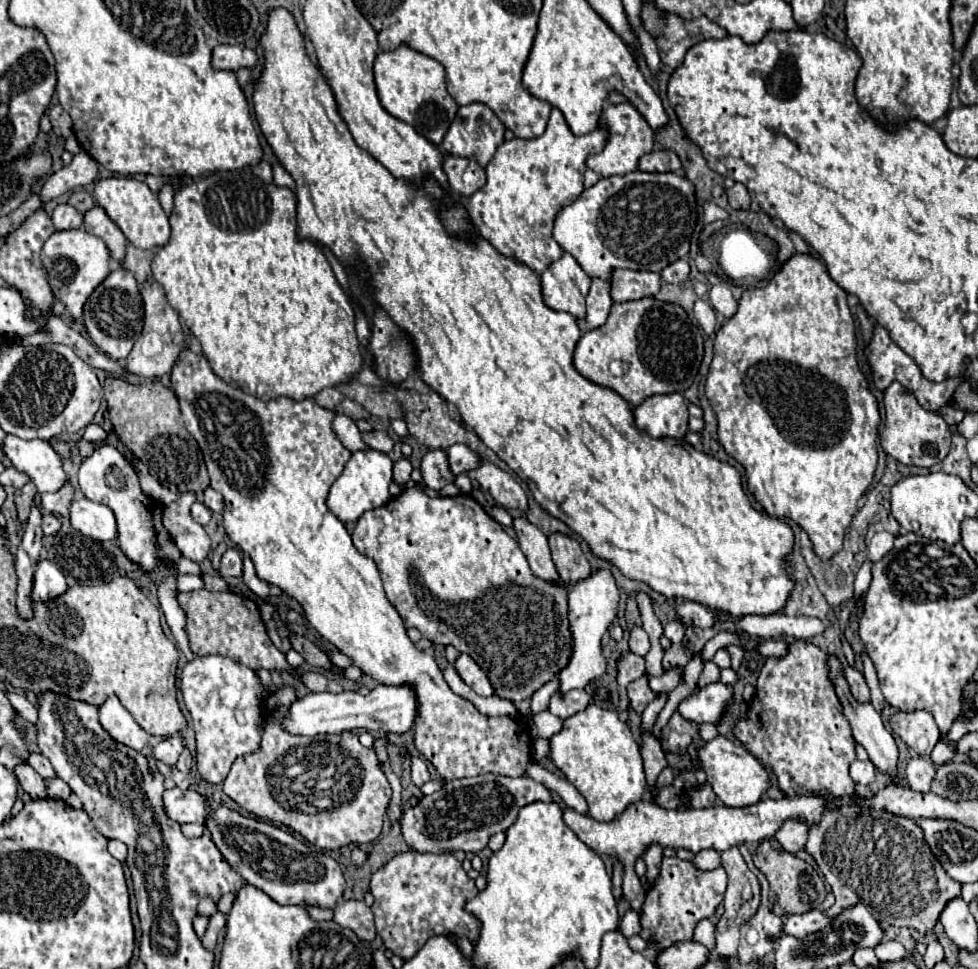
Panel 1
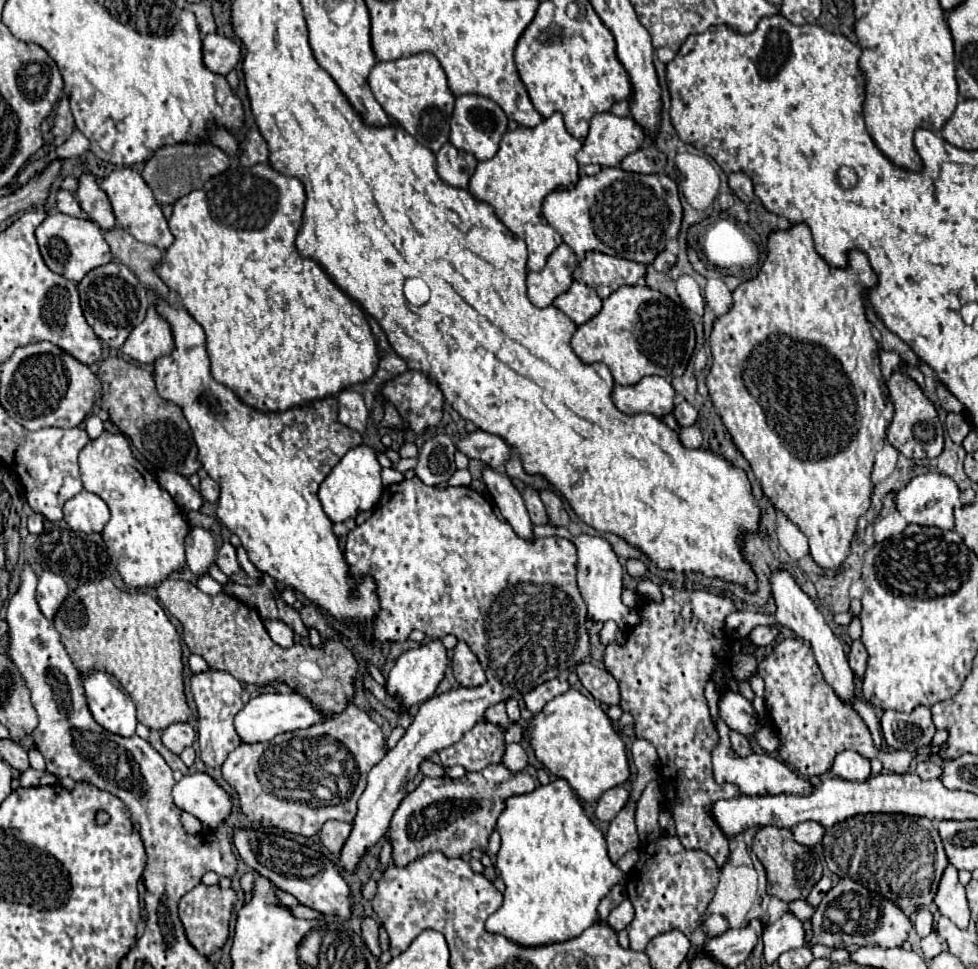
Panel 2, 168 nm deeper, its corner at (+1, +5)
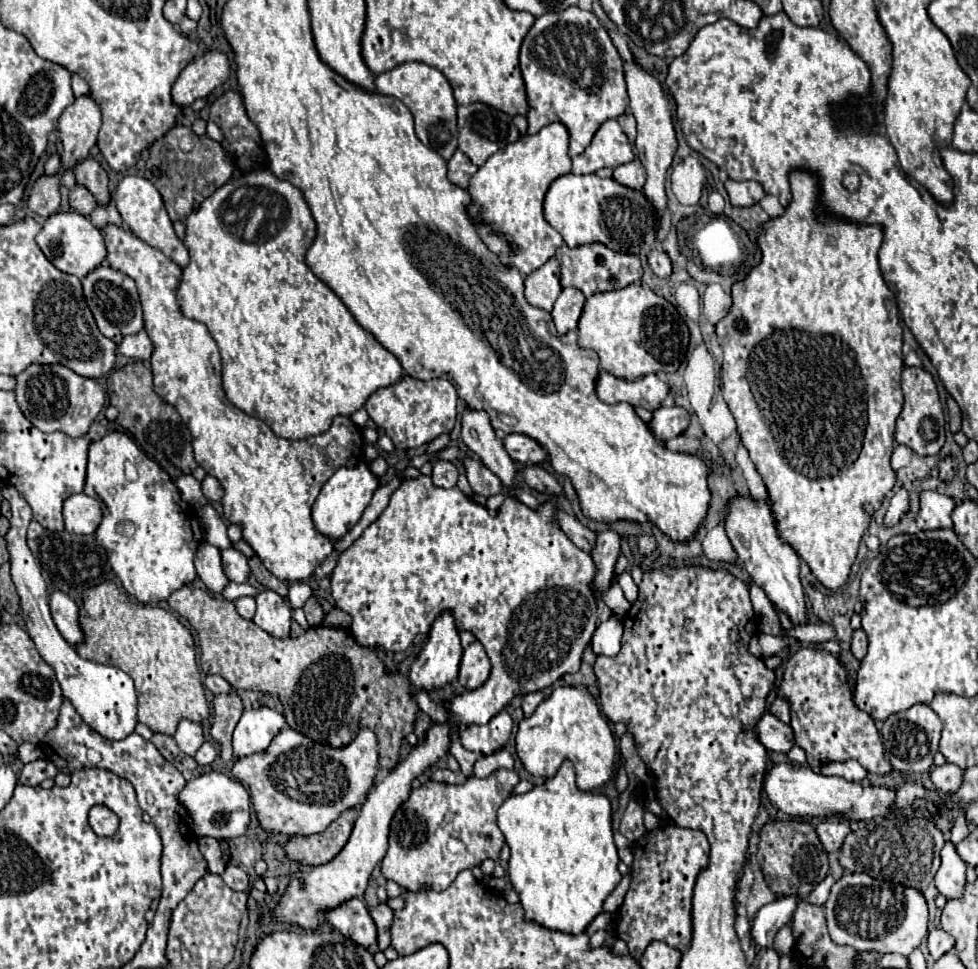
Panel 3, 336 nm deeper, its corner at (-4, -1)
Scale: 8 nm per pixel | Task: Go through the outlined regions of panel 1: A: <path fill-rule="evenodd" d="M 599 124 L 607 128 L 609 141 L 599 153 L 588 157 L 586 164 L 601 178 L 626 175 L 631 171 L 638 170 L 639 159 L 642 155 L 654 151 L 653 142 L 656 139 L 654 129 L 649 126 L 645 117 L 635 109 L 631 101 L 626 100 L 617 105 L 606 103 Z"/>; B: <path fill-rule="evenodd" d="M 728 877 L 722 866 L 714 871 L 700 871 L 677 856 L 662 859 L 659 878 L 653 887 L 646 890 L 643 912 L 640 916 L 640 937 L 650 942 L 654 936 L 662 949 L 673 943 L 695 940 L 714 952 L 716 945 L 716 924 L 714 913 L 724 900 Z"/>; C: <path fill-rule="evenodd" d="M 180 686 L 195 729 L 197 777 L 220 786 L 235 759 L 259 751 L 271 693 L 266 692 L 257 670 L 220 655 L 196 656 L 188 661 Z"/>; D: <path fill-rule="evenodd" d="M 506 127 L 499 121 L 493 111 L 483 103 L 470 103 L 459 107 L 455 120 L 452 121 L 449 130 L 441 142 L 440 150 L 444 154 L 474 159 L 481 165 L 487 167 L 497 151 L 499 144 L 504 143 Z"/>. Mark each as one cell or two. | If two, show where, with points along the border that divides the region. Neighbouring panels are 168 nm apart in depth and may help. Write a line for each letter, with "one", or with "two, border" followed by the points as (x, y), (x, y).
A: one
B: two, border (713, 919), (711, 917), (703, 918), (694, 927), (692, 939)
C: one
D: one

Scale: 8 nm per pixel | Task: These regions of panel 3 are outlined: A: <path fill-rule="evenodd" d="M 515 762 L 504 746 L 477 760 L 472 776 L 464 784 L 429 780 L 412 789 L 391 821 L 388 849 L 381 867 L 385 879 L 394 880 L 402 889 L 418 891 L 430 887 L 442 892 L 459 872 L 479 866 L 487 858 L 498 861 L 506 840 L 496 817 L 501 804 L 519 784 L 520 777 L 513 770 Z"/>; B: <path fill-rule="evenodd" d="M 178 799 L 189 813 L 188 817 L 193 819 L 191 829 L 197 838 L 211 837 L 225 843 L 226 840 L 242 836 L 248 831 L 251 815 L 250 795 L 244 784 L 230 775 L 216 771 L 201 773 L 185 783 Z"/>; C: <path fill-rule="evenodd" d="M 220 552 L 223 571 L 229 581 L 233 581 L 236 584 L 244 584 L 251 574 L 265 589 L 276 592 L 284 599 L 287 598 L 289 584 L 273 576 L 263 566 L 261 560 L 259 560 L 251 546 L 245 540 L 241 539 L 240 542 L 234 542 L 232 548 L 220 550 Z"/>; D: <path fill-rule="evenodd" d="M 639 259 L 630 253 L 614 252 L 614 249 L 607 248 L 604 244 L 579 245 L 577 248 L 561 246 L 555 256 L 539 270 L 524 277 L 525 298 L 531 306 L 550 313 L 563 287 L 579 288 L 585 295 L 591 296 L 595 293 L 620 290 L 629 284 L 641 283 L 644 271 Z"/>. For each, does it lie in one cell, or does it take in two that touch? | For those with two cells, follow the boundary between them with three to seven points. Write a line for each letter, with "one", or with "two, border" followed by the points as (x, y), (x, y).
A: two, border (512, 770), (501, 767), (485, 777), (472, 776)
B: one
C: two, border (233, 547), (245, 556), (251, 573)
D: two, border (553, 257), (559, 264), (559, 281), (562, 287)

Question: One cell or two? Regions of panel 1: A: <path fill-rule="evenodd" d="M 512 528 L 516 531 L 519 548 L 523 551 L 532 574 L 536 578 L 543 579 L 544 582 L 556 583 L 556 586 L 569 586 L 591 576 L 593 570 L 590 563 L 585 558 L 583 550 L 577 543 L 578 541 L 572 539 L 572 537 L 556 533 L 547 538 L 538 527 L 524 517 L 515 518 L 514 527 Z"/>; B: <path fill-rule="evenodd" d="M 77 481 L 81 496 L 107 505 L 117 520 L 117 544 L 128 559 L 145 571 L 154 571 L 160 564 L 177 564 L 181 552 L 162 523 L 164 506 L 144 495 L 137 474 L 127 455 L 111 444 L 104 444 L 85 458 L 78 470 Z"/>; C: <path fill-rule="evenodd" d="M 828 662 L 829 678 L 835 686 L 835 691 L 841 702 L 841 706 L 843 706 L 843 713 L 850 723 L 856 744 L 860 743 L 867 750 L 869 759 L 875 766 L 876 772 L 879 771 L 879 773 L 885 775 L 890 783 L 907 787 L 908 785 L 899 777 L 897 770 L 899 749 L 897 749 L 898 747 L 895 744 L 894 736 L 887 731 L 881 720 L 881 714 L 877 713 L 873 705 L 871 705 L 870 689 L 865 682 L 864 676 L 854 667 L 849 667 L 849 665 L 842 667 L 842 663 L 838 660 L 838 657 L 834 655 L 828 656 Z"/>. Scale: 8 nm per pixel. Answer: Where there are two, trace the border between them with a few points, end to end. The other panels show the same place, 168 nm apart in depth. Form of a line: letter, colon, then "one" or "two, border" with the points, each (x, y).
A: two, border (548, 538), (547, 544), (552, 562), (560, 579), (565, 584)
B: one
C: two, border (842, 667), (841, 675), (845, 679), (853, 698), (860, 703), (870, 702)

